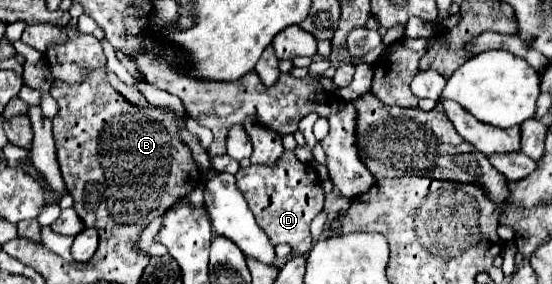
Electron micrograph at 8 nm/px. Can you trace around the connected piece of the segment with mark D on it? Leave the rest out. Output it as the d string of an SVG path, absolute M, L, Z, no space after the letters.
M285 150L273 166L251 164L249 168L241 168L237 172L237 186L243 192L257 226L271 236L273 246L291 244L295 254L307 254L311 250L313 236L309 224L323 210L325 200L321 180L311 164L299 162L291 150Z

